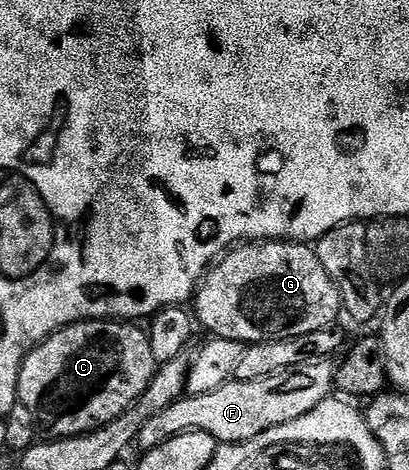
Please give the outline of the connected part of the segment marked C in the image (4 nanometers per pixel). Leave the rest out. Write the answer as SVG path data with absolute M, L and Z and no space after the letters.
M129 320L77 322L73 326L56 330L25 357L19 372L17 397L19 405L31 412L35 428L42 439L56 440L91 434L114 422L140 400L151 384L153 375L157 373L159 364L151 352L148 333L137 326L140 325Z

